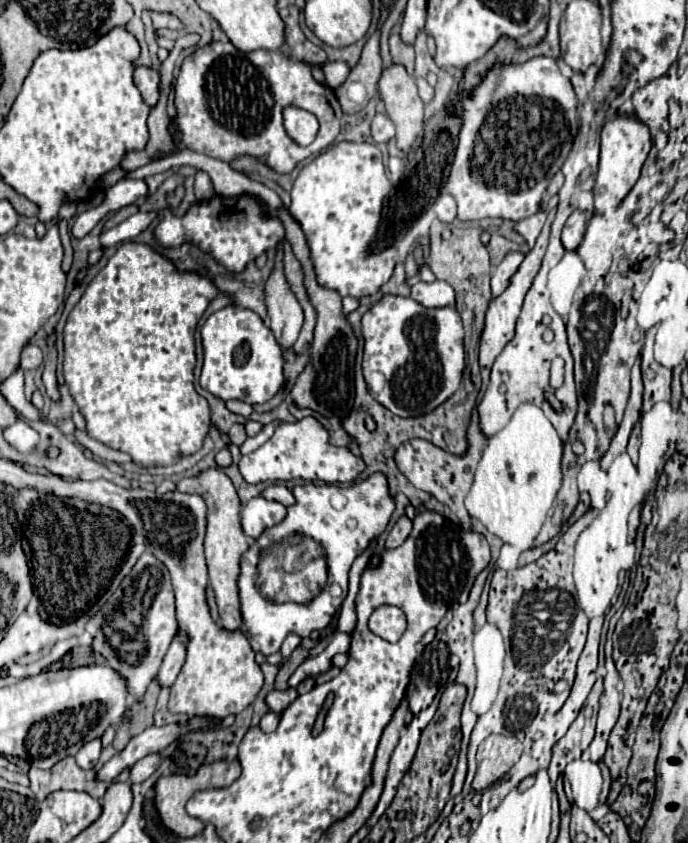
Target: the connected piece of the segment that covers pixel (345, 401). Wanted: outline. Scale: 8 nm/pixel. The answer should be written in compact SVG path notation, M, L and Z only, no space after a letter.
M268 207L268 211L284 221L286 239L290 239L292 249L294 249L296 257L302 263L304 285L306 285L308 297L310 297L310 301L312 301L312 305L318 313L314 343L310 347L310 363L306 365L306 369L296 379L296 385L290 393L292 401L300 409L312 409L314 413L318 413L326 419L336 417L336 419L342 421L342 419L348 417L348 413L354 407L354 357L356 357L358 341L354 337L354 331L352 331L350 323L346 321L346 317L342 313L342 297L336 291L324 289L322 285L318 285L314 265L312 265L312 257L310 257L310 249L308 249L308 243L306 243L306 237L302 233L302 229L292 221L288 211L274 211L270 207Z

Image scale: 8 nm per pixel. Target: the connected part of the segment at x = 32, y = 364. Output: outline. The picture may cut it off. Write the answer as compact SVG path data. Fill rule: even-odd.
M26 345L24 347L24 351L22 351L22 363L20 363L20 367L26 371L26 369L38 369L40 365L42 365L42 359L44 359L44 355L42 355L42 351L40 351L40 347L38 345Z

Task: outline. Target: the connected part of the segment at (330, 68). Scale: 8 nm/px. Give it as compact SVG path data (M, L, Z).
M334 61L334 63L326 63L324 65L324 75L326 75L326 83L332 87L332 89L338 89L346 77L350 73L350 67L344 63L344 61Z

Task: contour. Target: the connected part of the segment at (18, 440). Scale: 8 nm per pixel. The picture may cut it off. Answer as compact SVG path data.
M16 421L14 425L6 427L4 437L6 437L6 441L8 441L14 449L18 449L18 451L22 451L22 453L34 451L34 447L36 447L36 443L38 443L38 433L36 433L28 423L24 423L24 421Z

